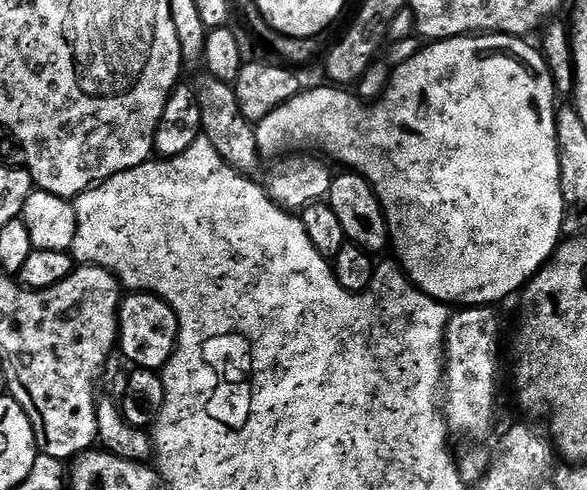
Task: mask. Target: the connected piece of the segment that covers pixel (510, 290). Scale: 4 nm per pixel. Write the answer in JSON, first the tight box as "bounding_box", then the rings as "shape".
{"bounding_box":[254,33,566,307],"shape":[[[487,33],[485,35],[467,35],[465,37],[449,37],[446,41],[435,41],[425,46],[423,53],[418,53],[415,57],[410,57],[402,66],[393,70],[389,79],[389,84],[385,92],[379,97],[374,104],[363,103],[355,94],[346,93],[345,88],[330,87],[334,89],[310,89],[299,92],[297,97],[293,97],[287,105],[281,105],[272,115],[268,115],[263,121],[257,122],[254,134],[256,135],[256,143],[259,150],[263,154],[266,153],[290,153],[293,149],[315,149],[318,153],[323,153],[326,157],[331,157],[334,161],[339,161],[342,167],[349,167],[351,170],[357,171],[369,181],[370,186],[374,189],[374,193],[378,196],[378,202],[382,205],[382,209],[386,212],[386,225],[390,228],[390,240],[393,248],[398,248],[397,260],[400,262],[401,268],[407,277],[418,286],[422,292],[427,293],[429,297],[434,297],[443,303],[449,303],[454,307],[494,307],[497,301],[502,301],[505,297],[510,297],[514,292],[517,294],[519,290],[525,286],[527,281],[531,281],[535,275],[544,268],[546,263],[554,256],[554,250],[558,248],[563,240],[562,224],[566,221],[566,204],[564,203],[564,195],[562,194],[562,175],[560,173],[560,155],[558,154],[558,140],[556,139],[556,115],[558,109],[554,105],[554,97],[556,98],[556,90],[554,88],[554,80],[550,74],[550,68],[546,66],[546,58],[542,56],[537,48],[530,46],[529,40],[521,37],[510,37],[507,33]]]}

